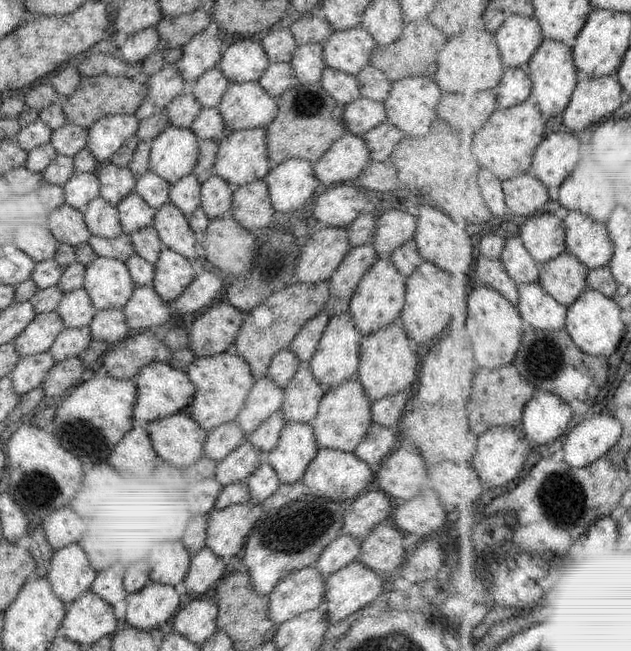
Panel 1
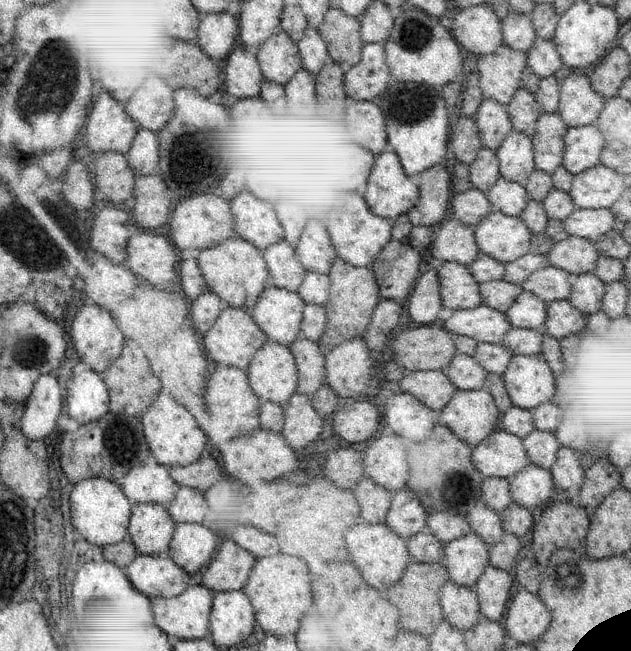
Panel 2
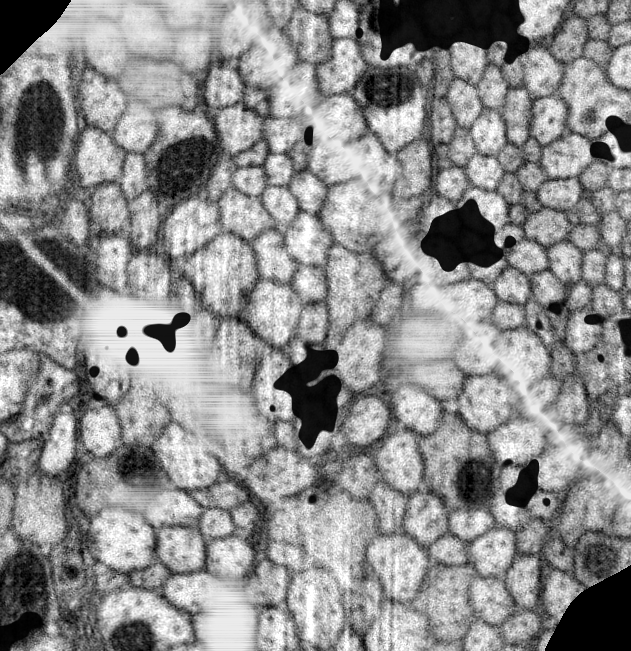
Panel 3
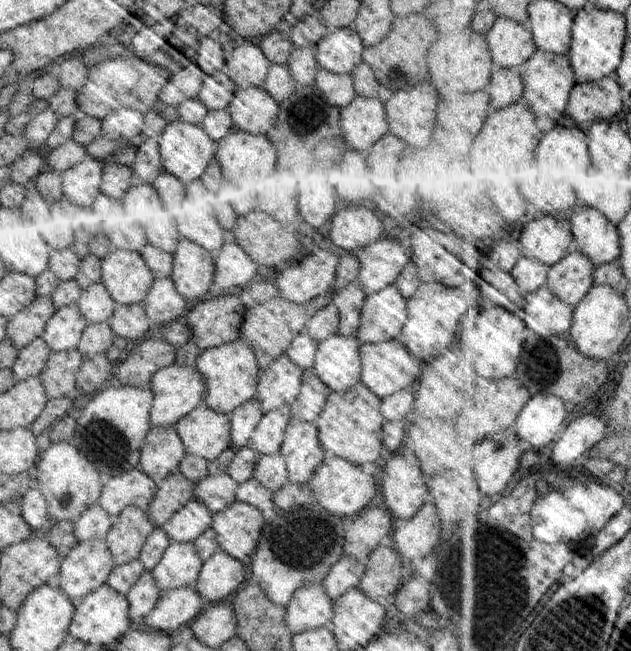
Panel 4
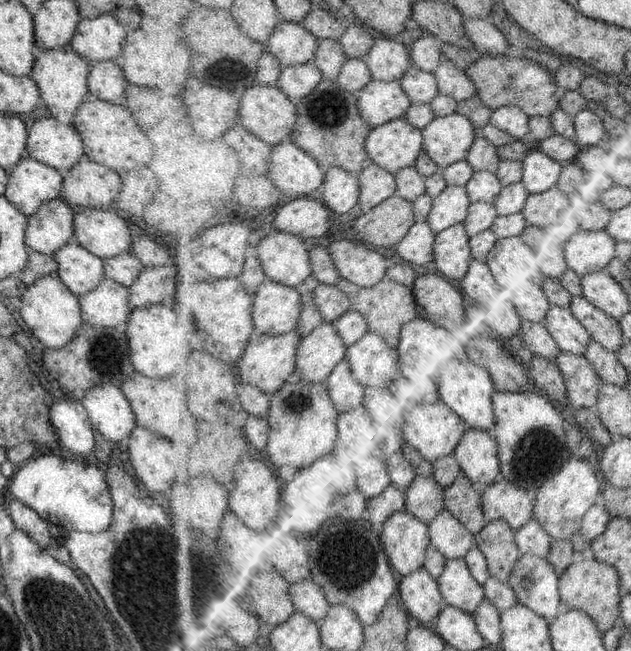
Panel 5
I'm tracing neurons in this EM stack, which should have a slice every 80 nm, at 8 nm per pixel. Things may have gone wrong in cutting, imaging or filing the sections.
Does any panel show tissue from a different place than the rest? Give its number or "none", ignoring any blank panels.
none

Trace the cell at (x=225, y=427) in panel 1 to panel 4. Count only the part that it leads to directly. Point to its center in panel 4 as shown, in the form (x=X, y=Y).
(x=243, y=419)

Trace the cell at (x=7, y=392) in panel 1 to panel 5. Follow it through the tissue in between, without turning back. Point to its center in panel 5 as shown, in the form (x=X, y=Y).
(x=619, y=411)

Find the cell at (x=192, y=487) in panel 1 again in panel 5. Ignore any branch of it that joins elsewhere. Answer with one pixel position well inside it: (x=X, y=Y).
(x=425, y=499)

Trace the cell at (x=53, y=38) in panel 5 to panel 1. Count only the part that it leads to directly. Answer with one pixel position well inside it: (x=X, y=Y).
(x=563, y=12)

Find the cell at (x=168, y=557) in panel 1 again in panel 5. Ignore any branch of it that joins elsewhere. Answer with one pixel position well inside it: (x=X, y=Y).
(x=456, y=586)

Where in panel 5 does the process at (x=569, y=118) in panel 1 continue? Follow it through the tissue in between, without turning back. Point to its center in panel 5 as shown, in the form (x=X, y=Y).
(x=5, y=94)

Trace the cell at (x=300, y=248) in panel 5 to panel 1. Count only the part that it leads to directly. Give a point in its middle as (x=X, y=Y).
(x=394, y=226)

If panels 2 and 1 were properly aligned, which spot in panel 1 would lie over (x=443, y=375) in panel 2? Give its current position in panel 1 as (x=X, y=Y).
(x=239, y=208)

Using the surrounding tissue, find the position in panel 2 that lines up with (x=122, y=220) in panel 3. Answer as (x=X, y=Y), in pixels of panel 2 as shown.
(x=127, y=189)

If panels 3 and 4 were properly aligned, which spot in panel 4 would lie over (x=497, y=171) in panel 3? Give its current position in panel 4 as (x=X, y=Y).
(x=84, y=295)

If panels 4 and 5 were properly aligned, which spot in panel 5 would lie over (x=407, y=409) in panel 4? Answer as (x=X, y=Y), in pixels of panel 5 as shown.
(x=242, y=408)

